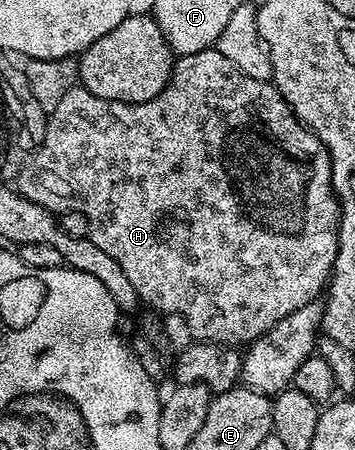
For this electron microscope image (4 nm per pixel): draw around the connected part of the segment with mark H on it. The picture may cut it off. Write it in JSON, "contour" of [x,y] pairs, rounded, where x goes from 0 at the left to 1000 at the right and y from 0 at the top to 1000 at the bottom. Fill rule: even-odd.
{"contour":[[[611,109],[499,124],[473,189],[448,211],[428,216],[428,224],[341,229],[338,224],[304,224],[293,216],[270,216],[259,207],[248,207],[248,198],[228,189],[192,198],[192,207],[180,207],[180,218],[169,224],[169,233],[158,233],[158,242],[138,249],[130,267],[124,313],[115,327],[85,347],[73,369],[56,376],[45,400],[45,422],[79,447],[90,447],[115,460],[132,460],[135,467],[155,473],[189,469],[231,473],[245,484],[254,502],[248,527],[270,544],[282,544],[282,553],[293,553],[293,562],[304,562],[304,571],[338,580],[338,598],[349,598],[349,607],[361,613],[361,624],[372,624],[392,667],[403,676],[425,673],[434,680],[425,684],[437,693],[518,704],[518,713],[530,713],[530,731],[544,740],[549,756],[572,762],[623,762],[634,771],[656,771],[662,776],[713,762],[746,736],[763,736],[789,713],[800,713],[800,704],[811,704],[811,696],[823,696],[834,687],[856,687],[856,678],[887,671],[910,653],[946,576],[955,464],[952,436],[941,431],[941,418],[930,411],[930,342],[924,331],[893,309],[879,291],[865,287],[854,273],[839,271],[837,260],[823,251],[823,242],[800,224],[794,209],[772,196],[769,182],[721,180],[721,171],[699,171],[699,162],[676,162],[676,153],[665,153],[665,144],[654,144],[654,136],[642,136],[642,127],[631,127],[631,118],[620,118]]]}

